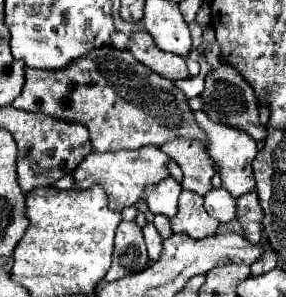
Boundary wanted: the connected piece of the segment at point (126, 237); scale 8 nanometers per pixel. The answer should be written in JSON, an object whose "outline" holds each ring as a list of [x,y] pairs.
{"outline":[[[122,221],[114,239],[114,261],[106,273],[106,281],[118,281],[122,277],[140,273],[148,263],[142,229],[136,221]]]}

